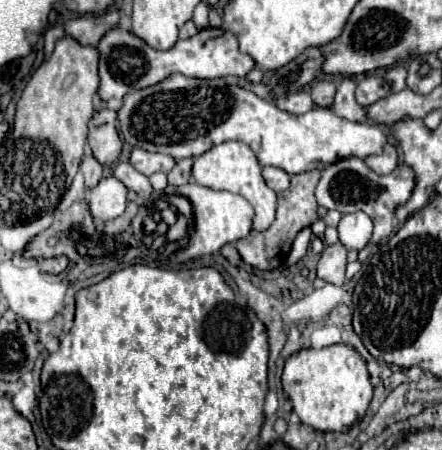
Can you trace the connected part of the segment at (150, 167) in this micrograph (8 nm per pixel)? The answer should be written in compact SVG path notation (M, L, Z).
M133 148L129 162L145 176L151 176L155 172L165 172L167 174L175 166L175 160L171 156L167 156L167 154L153 154L153 152L139 150L139 148Z

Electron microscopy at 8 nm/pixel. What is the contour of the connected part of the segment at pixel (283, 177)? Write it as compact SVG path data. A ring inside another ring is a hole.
M265 166L265 168L263 168L263 178L265 178L267 186L269 186L271 190L275 190L275 192L283 192L283 190L287 190L289 180L291 180L289 174L287 174L285 170L275 168L275 166Z

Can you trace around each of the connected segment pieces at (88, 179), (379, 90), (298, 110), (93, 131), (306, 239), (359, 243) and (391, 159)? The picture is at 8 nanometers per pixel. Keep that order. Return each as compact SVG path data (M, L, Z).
M89 156L89 158L85 158L83 162L81 162L81 170L83 170L83 176L85 176L85 188L93 188L93 186L97 186L97 182L101 180L101 172L103 172L103 166L93 158L93 156Z
M365 76L359 84L357 84L357 94L355 94L355 98L357 98L357 102L361 104L361 106L371 106L371 104L375 104L375 102L379 102L381 98L385 98L385 96L389 96L391 94L391 84L385 80L385 78L381 78L381 76Z
M295 92L287 98L279 98L279 100L273 100L281 110L287 110L291 114L305 114L313 108L313 98L309 92Z
M101 110L89 122L89 146L93 156L103 164L111 166L121 154L121 138L117 134L117 112Z
M303 228L303 230L295 236L295 240L293 240L291 252L289 252L289 256L287 256L287 266L297 264L297 262L307 254L309 242L311 242L311 228Z
M363 212L345 214L339 222L339 240L347 250L363 250L371 238L373 222Z
M385 144L381 154L373 154L365 158L365 164L377 174L389 174L397 166L397 150L393 144Z

